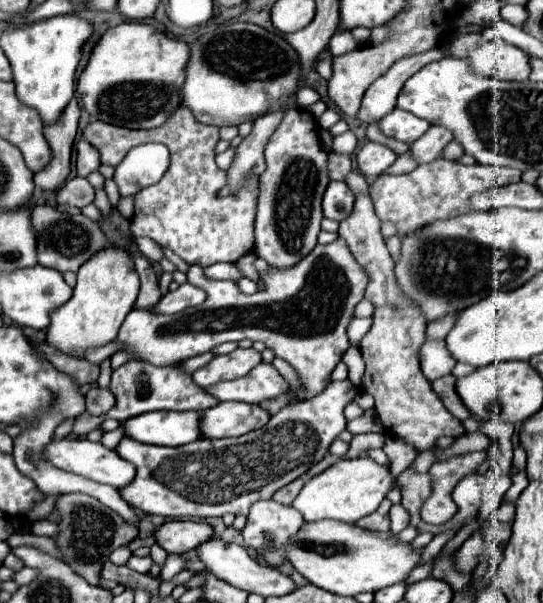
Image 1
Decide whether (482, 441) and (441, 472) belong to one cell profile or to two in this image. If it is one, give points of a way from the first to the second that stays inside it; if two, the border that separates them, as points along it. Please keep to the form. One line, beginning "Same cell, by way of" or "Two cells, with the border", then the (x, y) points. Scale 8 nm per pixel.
Two cells, with the border (439, 460), (443, 461), (447, 458), (452, 458), (453, 456), (465, 455), (468, 453), (476, 453), (480, 451), (487, 451)

